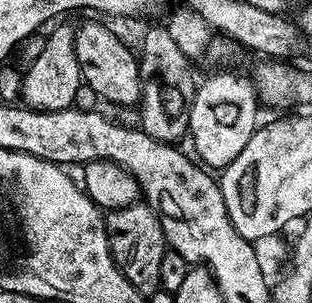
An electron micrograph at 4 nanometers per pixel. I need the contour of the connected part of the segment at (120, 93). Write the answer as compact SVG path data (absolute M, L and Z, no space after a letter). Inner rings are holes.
M95 20L85 21L75 28L75 49L82 83L92 88L100 101L133 106L140 103L142 81L139 77L139 61L136 53L127 49L126 42L113 29Z

